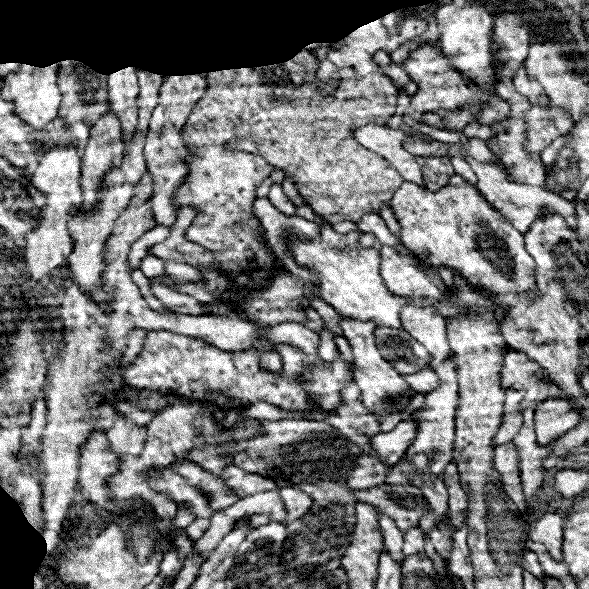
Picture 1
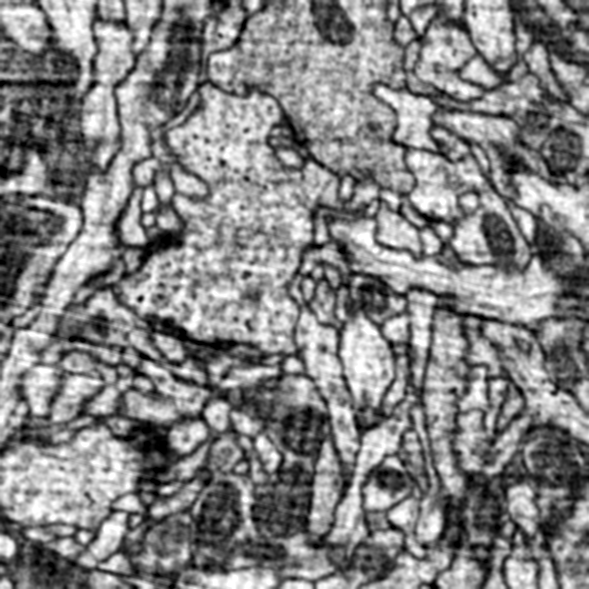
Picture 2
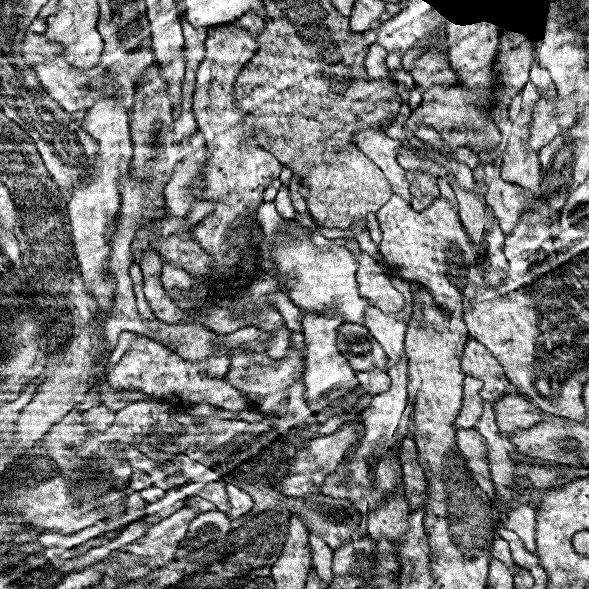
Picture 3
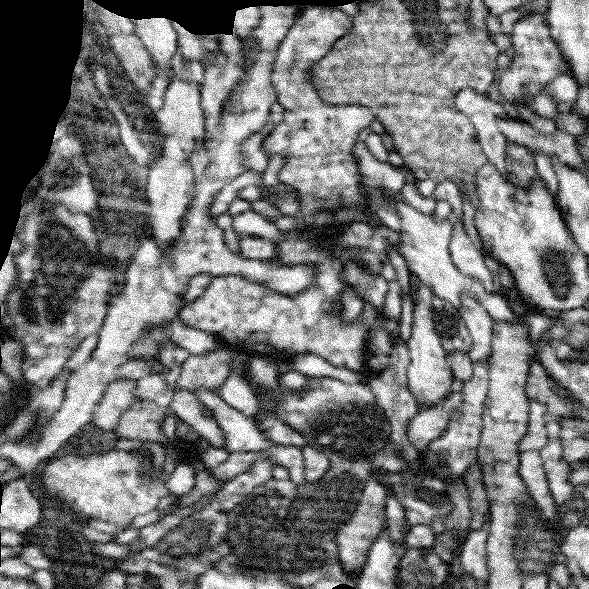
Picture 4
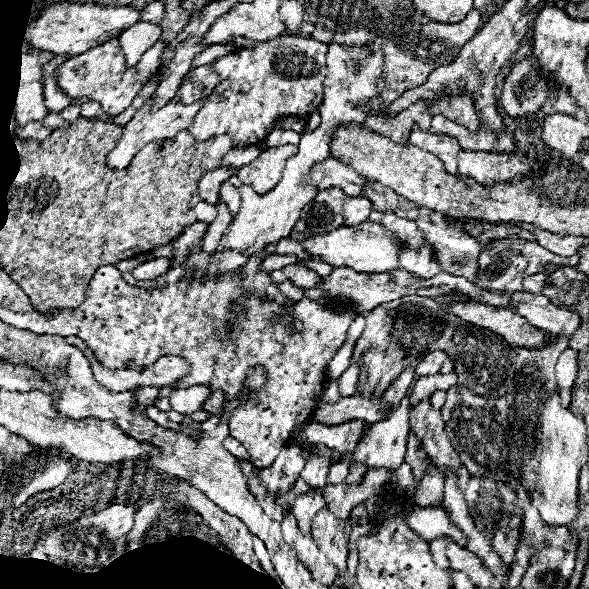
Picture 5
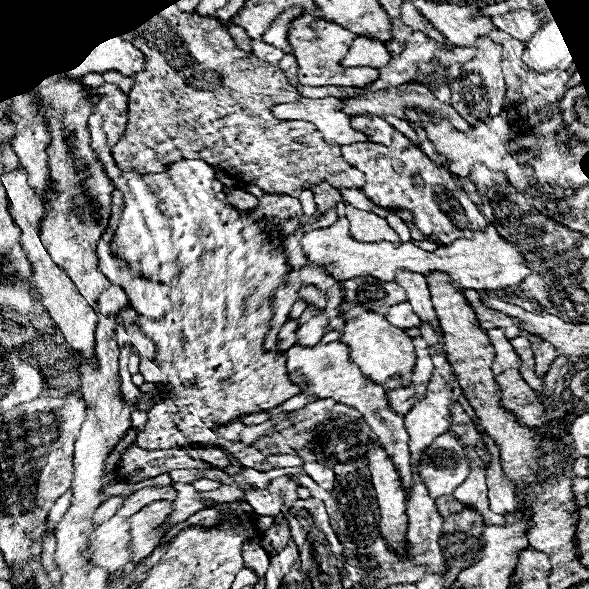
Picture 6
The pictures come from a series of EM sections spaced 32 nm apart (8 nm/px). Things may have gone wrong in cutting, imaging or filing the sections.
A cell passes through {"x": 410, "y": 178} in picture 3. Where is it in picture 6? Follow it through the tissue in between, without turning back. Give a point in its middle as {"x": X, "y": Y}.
{"x": 376, "y": 129}

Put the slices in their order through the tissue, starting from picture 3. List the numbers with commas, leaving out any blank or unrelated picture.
3, 1, 4, 5, 6, 2

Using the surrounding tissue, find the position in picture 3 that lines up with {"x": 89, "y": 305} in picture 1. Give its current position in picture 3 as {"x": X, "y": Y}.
{"x": 91, "y": 297}

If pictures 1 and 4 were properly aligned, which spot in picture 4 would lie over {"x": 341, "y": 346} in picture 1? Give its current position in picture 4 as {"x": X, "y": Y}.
{"x": 403, "y": 302}

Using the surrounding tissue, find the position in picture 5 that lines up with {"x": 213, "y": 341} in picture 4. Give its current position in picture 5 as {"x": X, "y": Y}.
{"x": 291, "y": 448}

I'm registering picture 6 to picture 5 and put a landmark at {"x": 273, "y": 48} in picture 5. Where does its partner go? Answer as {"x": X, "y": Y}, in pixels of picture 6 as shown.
{"x": 442, "y": 175}

